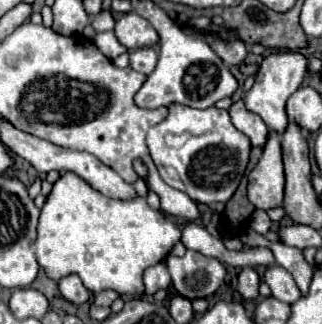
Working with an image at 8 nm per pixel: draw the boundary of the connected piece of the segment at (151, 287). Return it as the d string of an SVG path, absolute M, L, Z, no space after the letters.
M163 263L149 267L145 271L143 279L145 279L145 293L147 295L155 295L159 289L167 289L171 285L169 271L167 271L167 267Z

